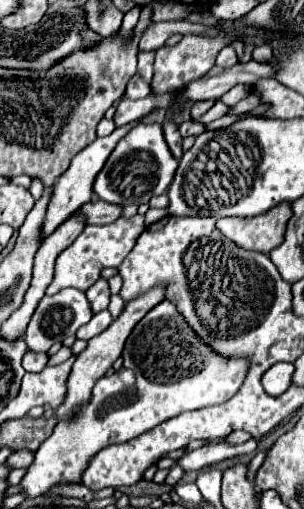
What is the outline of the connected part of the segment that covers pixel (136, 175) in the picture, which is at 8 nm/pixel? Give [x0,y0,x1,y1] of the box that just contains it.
[93,124,177,204]

